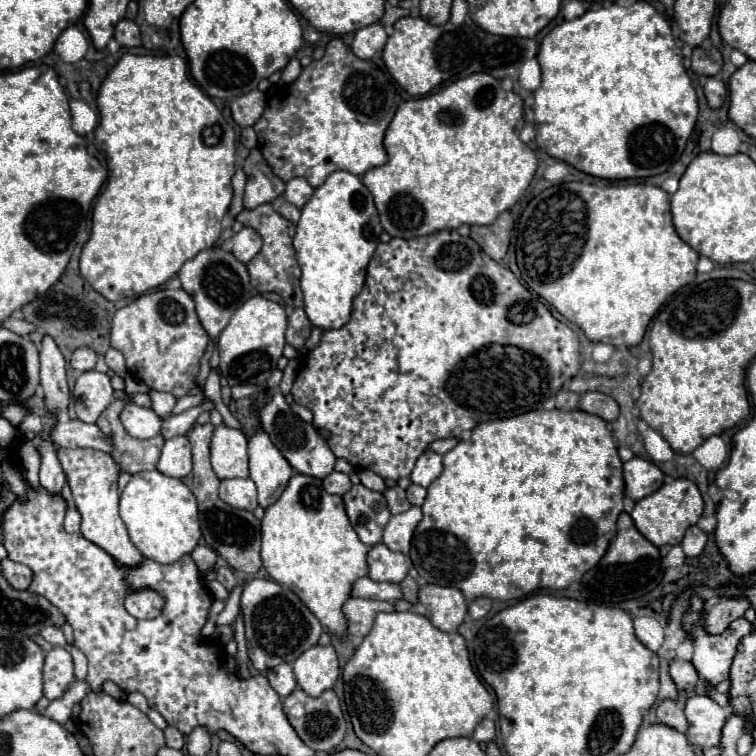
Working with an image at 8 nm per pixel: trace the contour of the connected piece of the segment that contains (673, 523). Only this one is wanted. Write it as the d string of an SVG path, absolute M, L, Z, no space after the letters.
M677 478L671 484L663 484L651 496L639 500L631 512L631 518L639 528L639 532L647 536L647 540L651 540L655 546L665 546L665 544L675 546L681 544L685 530L697 524L701 514L703 514L703 498L697 486L687 478Z

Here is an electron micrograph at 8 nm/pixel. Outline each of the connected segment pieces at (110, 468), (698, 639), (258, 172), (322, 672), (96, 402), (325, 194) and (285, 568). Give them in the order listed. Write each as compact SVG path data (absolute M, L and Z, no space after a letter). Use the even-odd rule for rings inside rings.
M57 448L57 458L69 482L75 506L81 514L81 534L99 548L103 548L115 560L117 566L123 568L139 566L145 558L133 546L127 528L119 516L119 492L117 492L119 466L113 462L113 458L107 452L91 448Z
M691 596L689 602L691 602L691 610L687 614L683 614L683 630L687 632L687 636L693 642L693 660L691 662L693 662L695 670L699 672L699 676L703 680L707 680L711 686L717 686L719 682L729 680L729 668L731 668L731 662L733 662L733 656L735 656L737 644L739 644L739 640L745 634L749 634L753 630L753 624L749 620L745 620L745 618L739 618L739 620L733 620L725 632L713 636L701 624L697 624L697 620L695 622L689 622L689 616L703 616L705 602L699 596Z
M253 148L249 152L249 156L243 162L243 170L247 174L247 184L245 184L245 194L243 194L245 208L257 208L283 194L285 182L279 180L271 172L271 166L267 164L259 148Z
M313 646L305 650L293 664L293 672L297 678L297 684L301 686L303 692L307 692L313 698L319 698L325 690L331 690L339 678L339 662L333 646Z
M97 370L83 372L75 382L73 398L75 398L77 418L87 424L97 422L97 418L111 404L111 398L113 398L109 376Z
M337 170L327 176L323 186L315 188L311 200L301 208L301 220L293 236L301 268L305 314L311 326L335 330L349 322L353 298L363 288L367 264L379 244L381 232L373 196L359 176Z
M295 474L281 498L265 510L261 536L261 560L267 574L275 582L291 588L329 634L345 638L347 618L343 614L343 604L351 598L353 582L369 572L369 546L365 546L351 528L343 498L327 494L321 480Z

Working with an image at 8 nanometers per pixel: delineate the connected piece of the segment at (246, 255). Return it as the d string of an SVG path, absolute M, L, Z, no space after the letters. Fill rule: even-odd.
M243 228L231 240L233 240L233 254L235 254L235 258L245 262L245 264L261 250L261 244L263 244L259 232L253 230L253 228Z

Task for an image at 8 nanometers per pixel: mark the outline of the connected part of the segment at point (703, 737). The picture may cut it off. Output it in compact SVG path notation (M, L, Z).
M691 696L685 706L685 714L689 720L687 738L691 744L701 748L705 746L719 746L721 742L721 728L727 720L725 710L709 696Z

